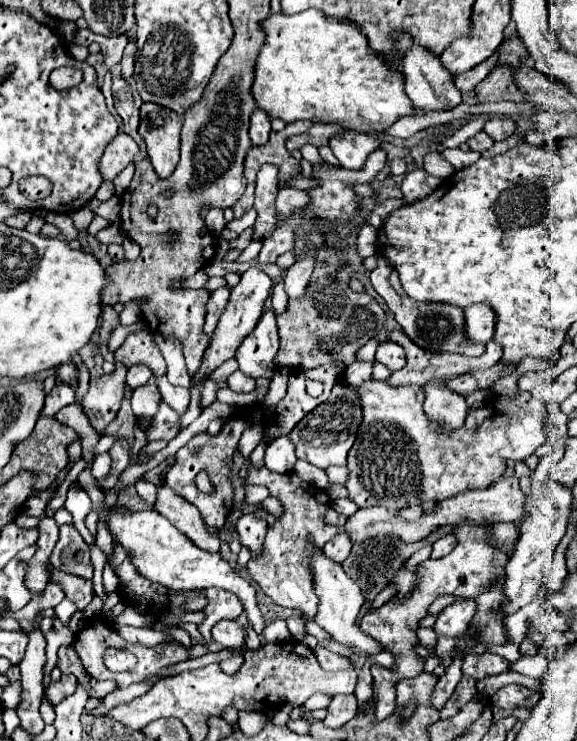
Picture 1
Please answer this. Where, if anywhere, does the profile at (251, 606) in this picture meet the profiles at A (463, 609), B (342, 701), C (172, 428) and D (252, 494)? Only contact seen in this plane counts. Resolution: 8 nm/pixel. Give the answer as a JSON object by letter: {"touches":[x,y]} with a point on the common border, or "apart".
{"A":"apart","B":"apart","C":"apart","D":"apart"}

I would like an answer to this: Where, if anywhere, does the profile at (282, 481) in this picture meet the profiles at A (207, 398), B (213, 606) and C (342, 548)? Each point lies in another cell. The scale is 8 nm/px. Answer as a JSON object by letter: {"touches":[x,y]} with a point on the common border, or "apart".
{"A":"apart","B":"apart","C":{"touches":[330,538]}}

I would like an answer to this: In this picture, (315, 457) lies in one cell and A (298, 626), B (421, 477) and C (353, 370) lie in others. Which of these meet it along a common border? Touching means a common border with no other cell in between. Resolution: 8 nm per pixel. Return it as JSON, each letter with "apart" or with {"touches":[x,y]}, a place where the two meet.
{"A":"apart","B":{"touches":[358,426]},"C":{"touches":[349,383]}}

